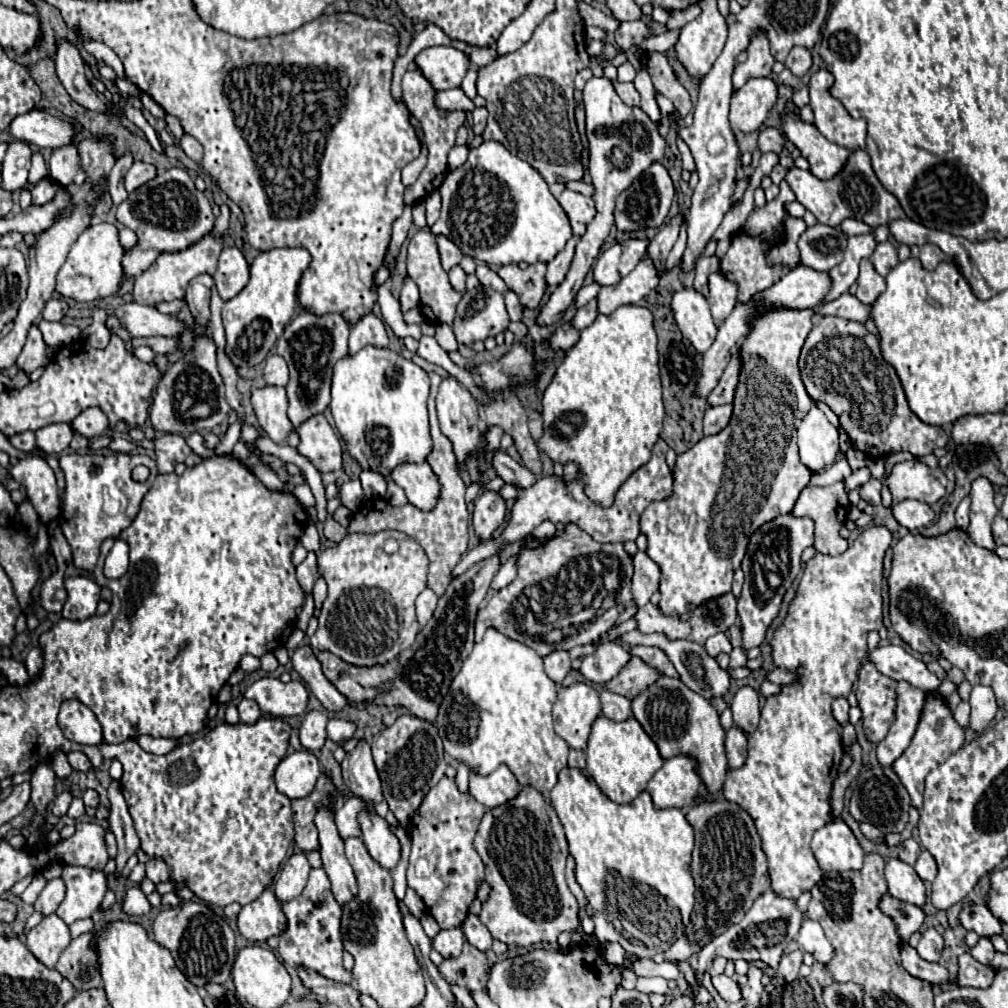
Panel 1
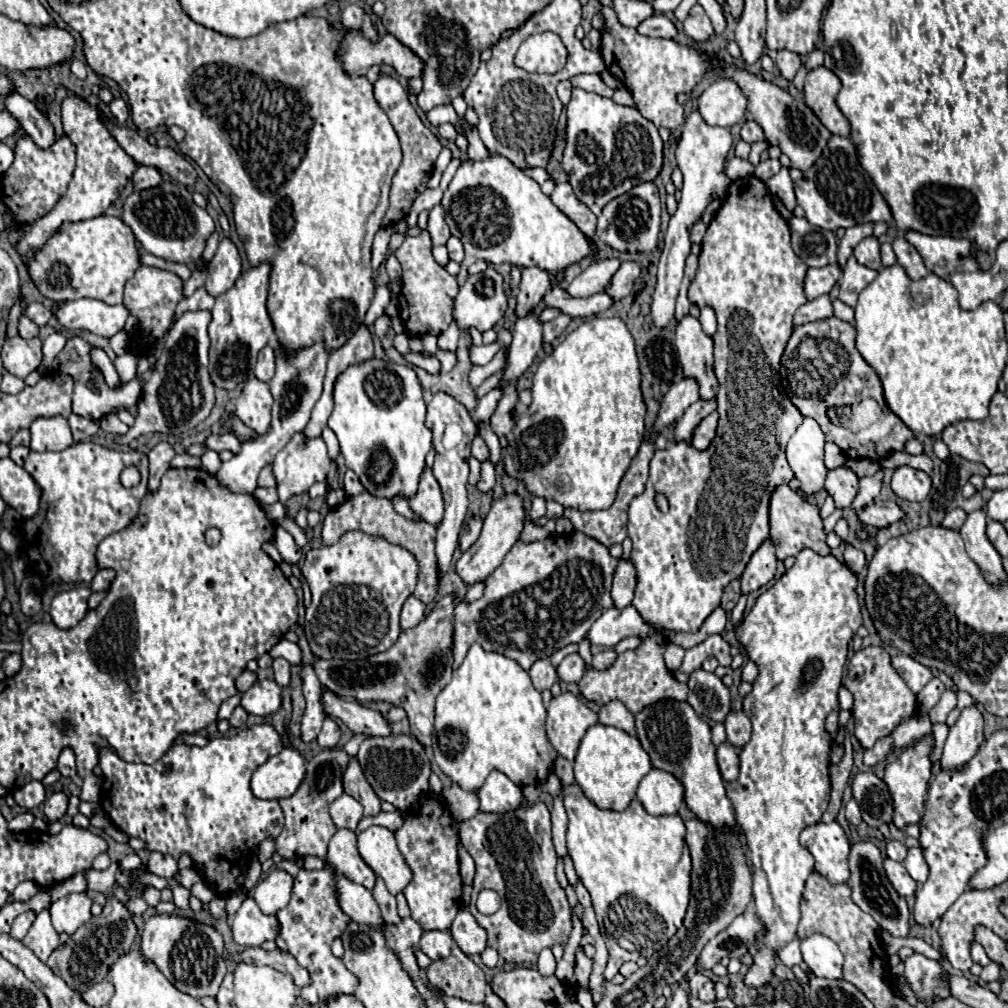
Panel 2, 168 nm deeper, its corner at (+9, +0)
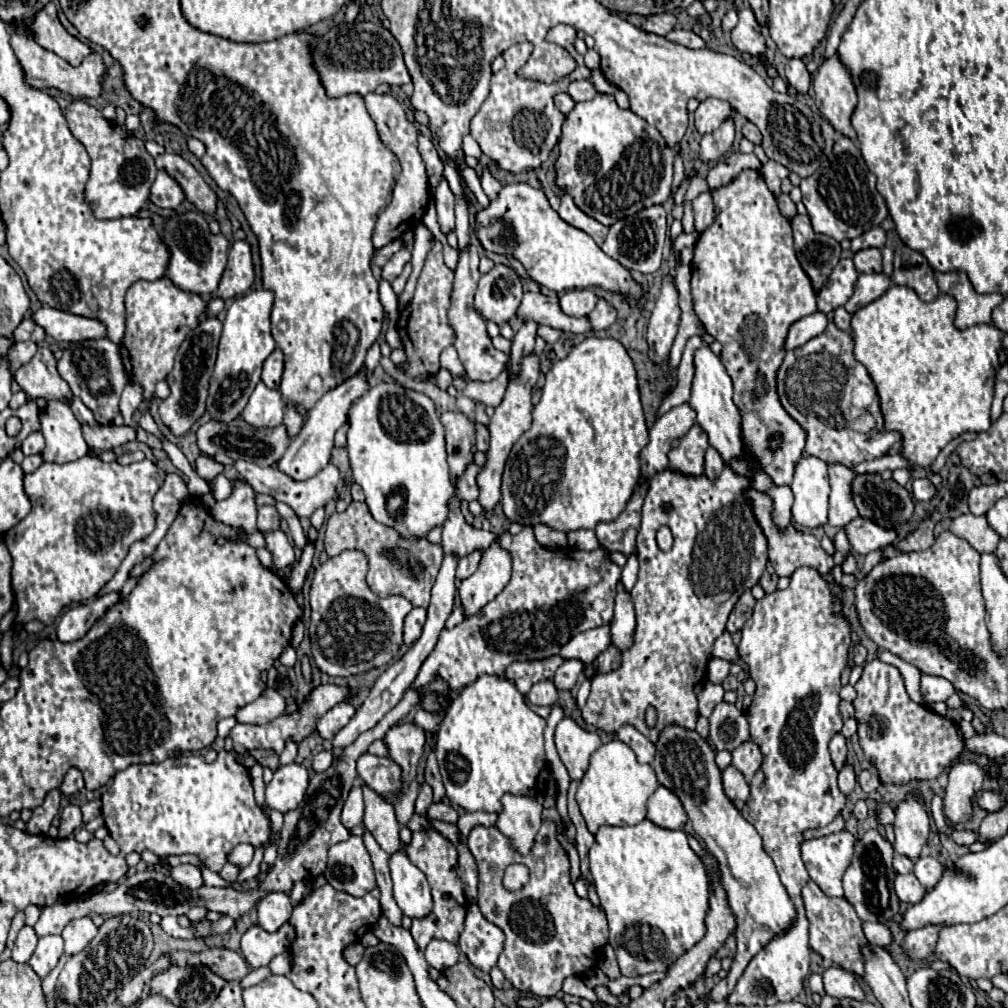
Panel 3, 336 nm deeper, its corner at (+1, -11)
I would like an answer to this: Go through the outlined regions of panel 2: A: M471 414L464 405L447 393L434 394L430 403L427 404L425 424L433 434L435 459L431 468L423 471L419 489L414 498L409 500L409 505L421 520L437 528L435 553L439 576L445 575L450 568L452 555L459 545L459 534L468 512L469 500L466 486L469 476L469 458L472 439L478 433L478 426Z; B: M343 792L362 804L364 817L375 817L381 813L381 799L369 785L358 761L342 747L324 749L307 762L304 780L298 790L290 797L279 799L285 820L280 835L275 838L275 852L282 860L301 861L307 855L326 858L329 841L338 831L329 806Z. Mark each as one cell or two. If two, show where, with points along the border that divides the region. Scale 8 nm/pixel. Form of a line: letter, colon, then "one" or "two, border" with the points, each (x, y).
A: two, border (431, 468), (432, 474), (441, 490), (444, 504), (443, 516), (437, 528)
B: two, border (351, 758), (342, 775), (343, 791)

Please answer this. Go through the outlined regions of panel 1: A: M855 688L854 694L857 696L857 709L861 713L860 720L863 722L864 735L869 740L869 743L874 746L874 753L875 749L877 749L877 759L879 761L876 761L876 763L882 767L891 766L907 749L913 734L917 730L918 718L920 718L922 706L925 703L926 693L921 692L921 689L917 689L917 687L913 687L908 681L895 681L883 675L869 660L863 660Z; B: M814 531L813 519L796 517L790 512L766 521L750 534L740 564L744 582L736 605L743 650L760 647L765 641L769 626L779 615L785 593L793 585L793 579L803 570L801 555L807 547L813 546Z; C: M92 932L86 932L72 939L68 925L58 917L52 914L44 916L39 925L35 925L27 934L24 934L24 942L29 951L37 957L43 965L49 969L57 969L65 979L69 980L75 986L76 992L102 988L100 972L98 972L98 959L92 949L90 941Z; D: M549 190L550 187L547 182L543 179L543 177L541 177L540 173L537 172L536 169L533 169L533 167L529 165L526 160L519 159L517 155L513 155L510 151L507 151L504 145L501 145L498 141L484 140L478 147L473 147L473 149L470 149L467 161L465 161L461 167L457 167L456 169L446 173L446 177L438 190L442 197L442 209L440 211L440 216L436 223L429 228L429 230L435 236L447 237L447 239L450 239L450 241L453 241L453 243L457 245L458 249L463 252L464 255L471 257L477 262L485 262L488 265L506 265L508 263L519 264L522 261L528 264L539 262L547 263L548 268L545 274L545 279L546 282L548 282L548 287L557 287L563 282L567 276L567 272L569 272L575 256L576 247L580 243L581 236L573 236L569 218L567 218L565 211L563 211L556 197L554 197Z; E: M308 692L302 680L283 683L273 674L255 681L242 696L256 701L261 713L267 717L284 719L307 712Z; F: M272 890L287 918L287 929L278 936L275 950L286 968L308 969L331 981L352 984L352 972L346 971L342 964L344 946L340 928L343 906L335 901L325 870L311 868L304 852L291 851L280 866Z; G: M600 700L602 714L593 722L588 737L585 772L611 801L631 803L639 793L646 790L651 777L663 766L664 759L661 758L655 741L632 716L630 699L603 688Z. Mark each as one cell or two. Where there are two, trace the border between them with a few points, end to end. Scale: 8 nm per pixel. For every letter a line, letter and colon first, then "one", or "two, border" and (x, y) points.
A: two, border (898, 681), (895, 686), (894, 718), (886, 734), (874, 746)
B: one
C: two, border (72, 939), (60, 952), (55, 967)
D: two, border (572, 235), (560, 250), (548, 264)
E: one
F: two, border (311, 868), (304, 887), (300, 892), (281, 904)
G: two, border (601, 714), (613, 720), (622, 720), (631, 716)

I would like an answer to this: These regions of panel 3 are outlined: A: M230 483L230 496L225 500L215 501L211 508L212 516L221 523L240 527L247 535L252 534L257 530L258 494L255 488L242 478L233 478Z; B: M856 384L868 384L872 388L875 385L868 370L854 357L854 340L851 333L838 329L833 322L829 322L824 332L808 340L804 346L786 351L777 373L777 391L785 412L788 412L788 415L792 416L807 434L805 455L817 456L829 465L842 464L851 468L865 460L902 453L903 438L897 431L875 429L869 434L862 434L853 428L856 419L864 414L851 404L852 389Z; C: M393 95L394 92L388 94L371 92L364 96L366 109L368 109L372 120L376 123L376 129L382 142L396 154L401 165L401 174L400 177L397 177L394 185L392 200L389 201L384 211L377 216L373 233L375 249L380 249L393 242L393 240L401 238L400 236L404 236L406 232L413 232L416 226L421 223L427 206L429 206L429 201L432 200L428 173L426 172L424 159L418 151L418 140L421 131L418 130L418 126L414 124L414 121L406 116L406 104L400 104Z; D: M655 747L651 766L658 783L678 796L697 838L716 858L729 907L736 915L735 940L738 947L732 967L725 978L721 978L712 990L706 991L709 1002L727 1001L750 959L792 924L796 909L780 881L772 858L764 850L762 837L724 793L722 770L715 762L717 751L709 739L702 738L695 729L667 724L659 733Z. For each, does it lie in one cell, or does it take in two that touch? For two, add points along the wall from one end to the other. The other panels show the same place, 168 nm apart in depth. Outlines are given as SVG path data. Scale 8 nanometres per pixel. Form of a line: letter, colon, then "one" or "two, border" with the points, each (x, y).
A: one
B: one
C: one
D: one

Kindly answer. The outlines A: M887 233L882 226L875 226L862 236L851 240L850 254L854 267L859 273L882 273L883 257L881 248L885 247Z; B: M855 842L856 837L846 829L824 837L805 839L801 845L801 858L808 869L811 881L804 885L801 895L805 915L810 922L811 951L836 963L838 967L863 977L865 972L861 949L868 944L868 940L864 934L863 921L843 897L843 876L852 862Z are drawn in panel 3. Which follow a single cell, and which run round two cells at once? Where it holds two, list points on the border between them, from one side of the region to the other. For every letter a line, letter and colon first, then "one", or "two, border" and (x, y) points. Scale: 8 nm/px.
A: two, border (880, 249), (877, 247), (865, 247), (851, 254)
B: two, border (811, 881), (828, 895), (842, 897)

